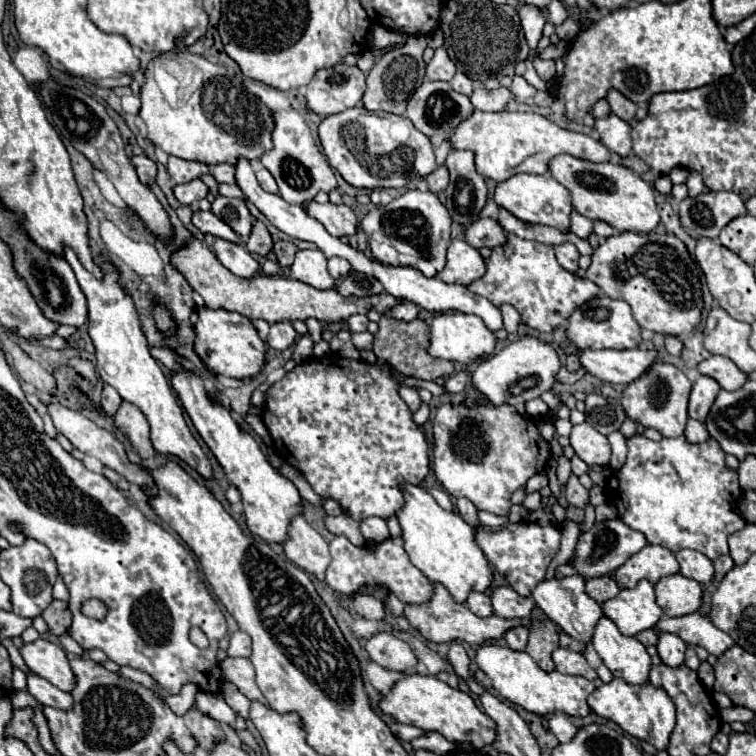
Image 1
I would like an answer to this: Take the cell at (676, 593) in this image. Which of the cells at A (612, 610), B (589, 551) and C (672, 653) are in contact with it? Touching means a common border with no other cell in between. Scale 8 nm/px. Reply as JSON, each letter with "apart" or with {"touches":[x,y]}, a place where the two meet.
{"A":{"touches":[655,600]},"B":"apart","C":"apart"}

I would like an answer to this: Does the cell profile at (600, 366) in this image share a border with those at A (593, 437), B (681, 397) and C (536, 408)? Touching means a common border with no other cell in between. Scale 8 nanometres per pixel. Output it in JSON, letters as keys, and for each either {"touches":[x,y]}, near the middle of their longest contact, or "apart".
{"A":"apart","B":{"touches":[643,373]},"C":"apart"}

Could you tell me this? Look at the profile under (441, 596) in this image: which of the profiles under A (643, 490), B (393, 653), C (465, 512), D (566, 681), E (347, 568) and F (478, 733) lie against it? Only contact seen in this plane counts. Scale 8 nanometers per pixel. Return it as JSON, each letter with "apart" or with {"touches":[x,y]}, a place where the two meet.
{"A":"apart","B":"apart","C":"apart","D":{"touches":[488,643]},"E":{"touches":[427,601]},"F":"apart"}

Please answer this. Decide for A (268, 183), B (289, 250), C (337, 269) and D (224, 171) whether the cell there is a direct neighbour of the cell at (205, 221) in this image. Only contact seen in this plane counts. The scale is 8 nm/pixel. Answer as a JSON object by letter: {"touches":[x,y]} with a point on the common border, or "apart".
{"A":"apart","B":"apart","C":"apart","D":"apart"}

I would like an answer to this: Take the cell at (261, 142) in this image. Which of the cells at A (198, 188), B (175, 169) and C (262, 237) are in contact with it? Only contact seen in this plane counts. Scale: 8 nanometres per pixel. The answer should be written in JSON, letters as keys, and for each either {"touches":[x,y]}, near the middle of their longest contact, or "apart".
{"A":"apart","B":{"touches":[190,160]},"C":"apart"}

